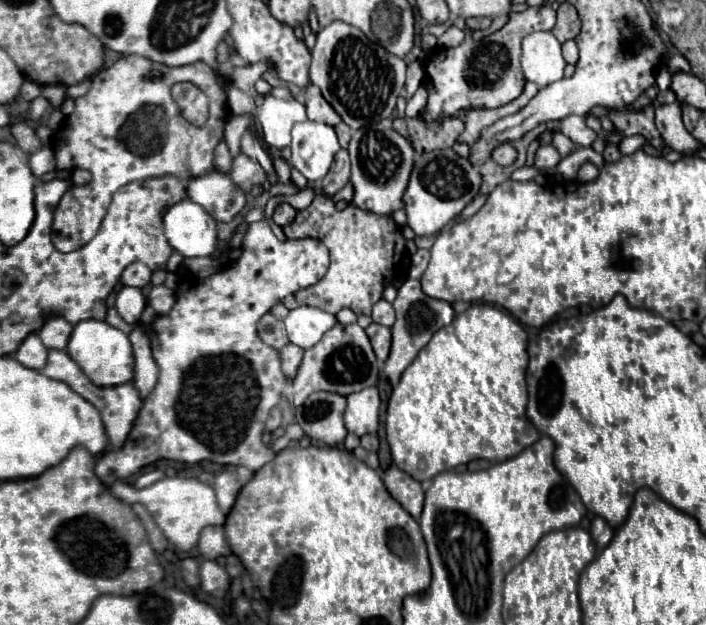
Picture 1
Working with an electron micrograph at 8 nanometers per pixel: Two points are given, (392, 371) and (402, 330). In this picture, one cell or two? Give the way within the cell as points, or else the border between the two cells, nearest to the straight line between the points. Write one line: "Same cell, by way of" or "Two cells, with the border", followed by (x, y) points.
Same cell, by way of (397, 350)

